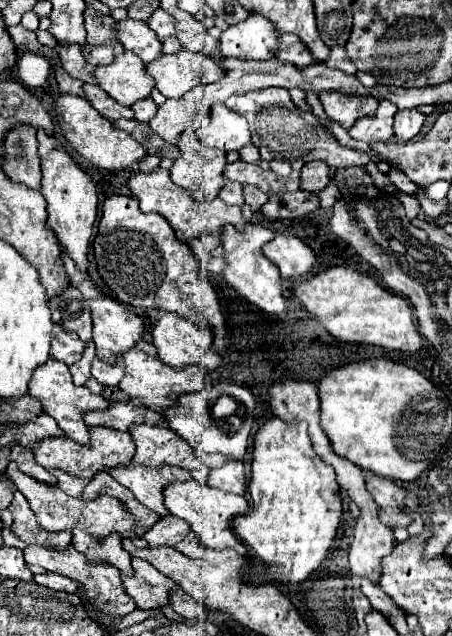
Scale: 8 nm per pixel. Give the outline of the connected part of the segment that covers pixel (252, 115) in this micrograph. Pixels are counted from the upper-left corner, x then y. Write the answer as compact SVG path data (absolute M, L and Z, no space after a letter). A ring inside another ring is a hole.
M264 88L242 96L230 96L224 104L234 112L240 112L250 122L252 142L258 146L260 156L264 160L280 160L280 162L282 160L286 162L322 160L328 164L330 170L366 166L370 162L370 156L366 152L340 146L334 136L328 136L328 132L314 132L318 128L314 126L314 114L296 108L290 100L290 94L284 88ZM282 96L288 96L288 98L282 98Z

